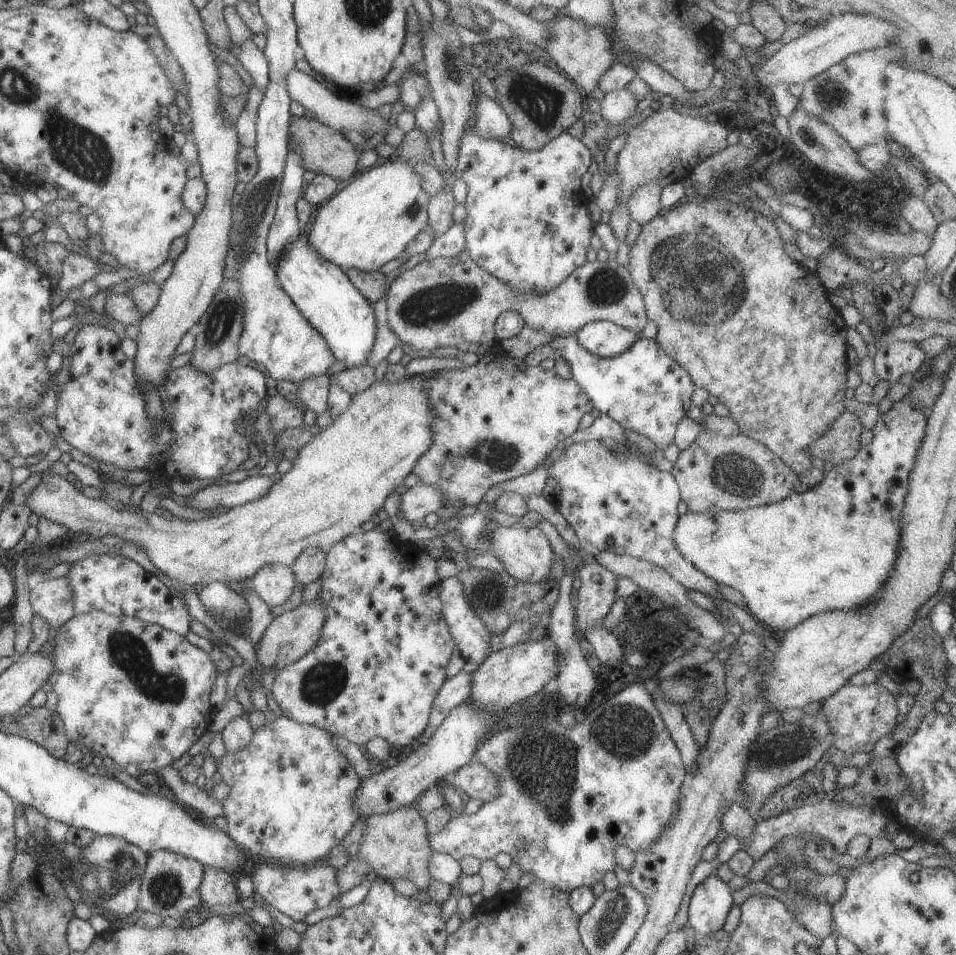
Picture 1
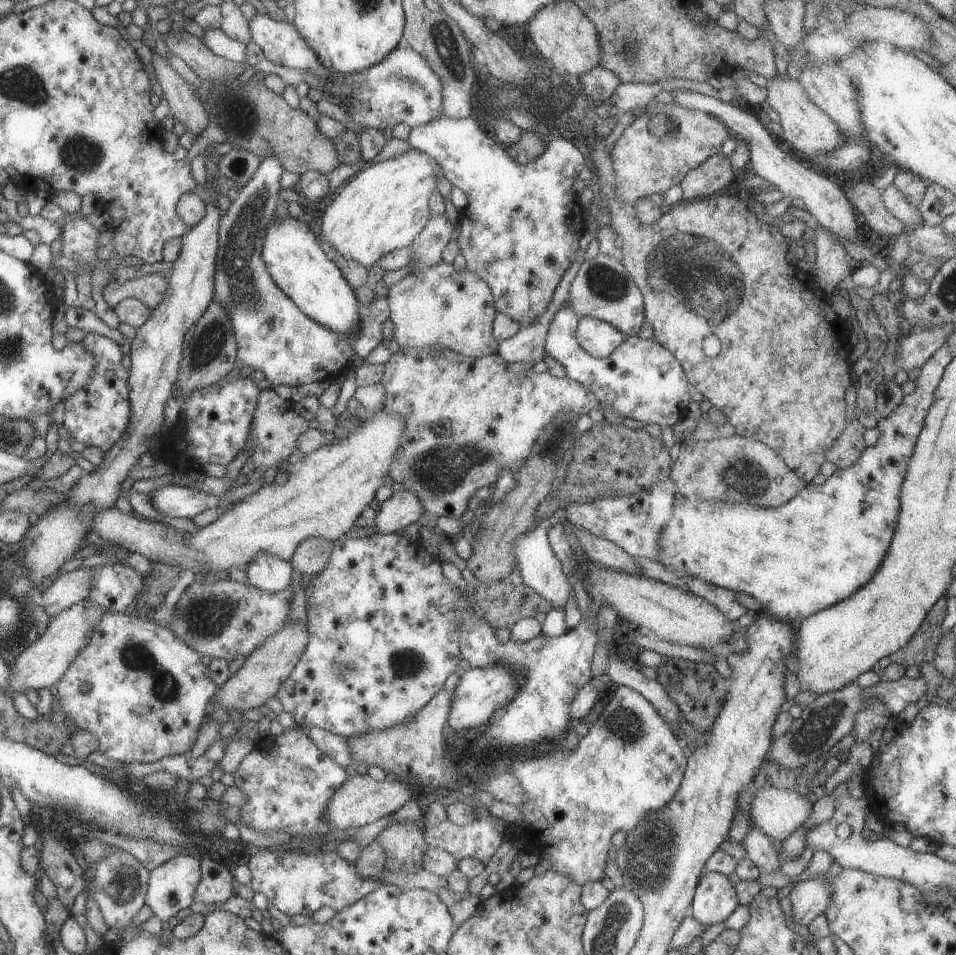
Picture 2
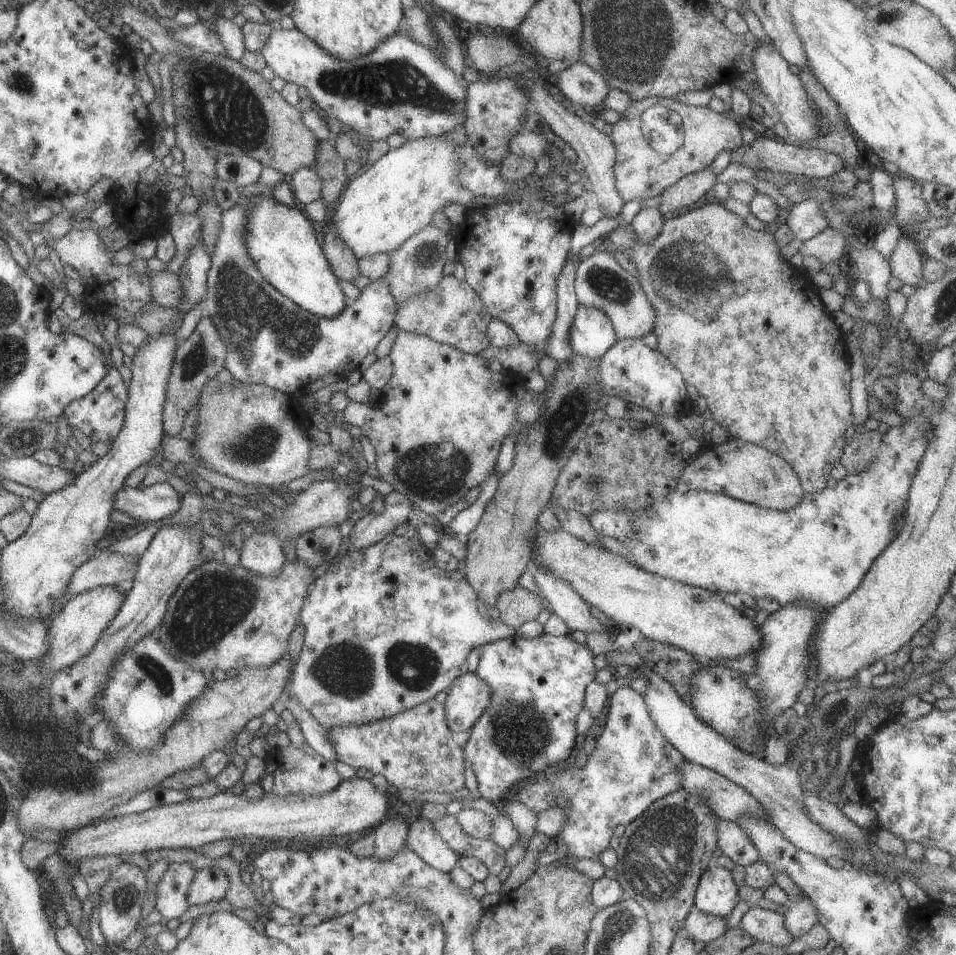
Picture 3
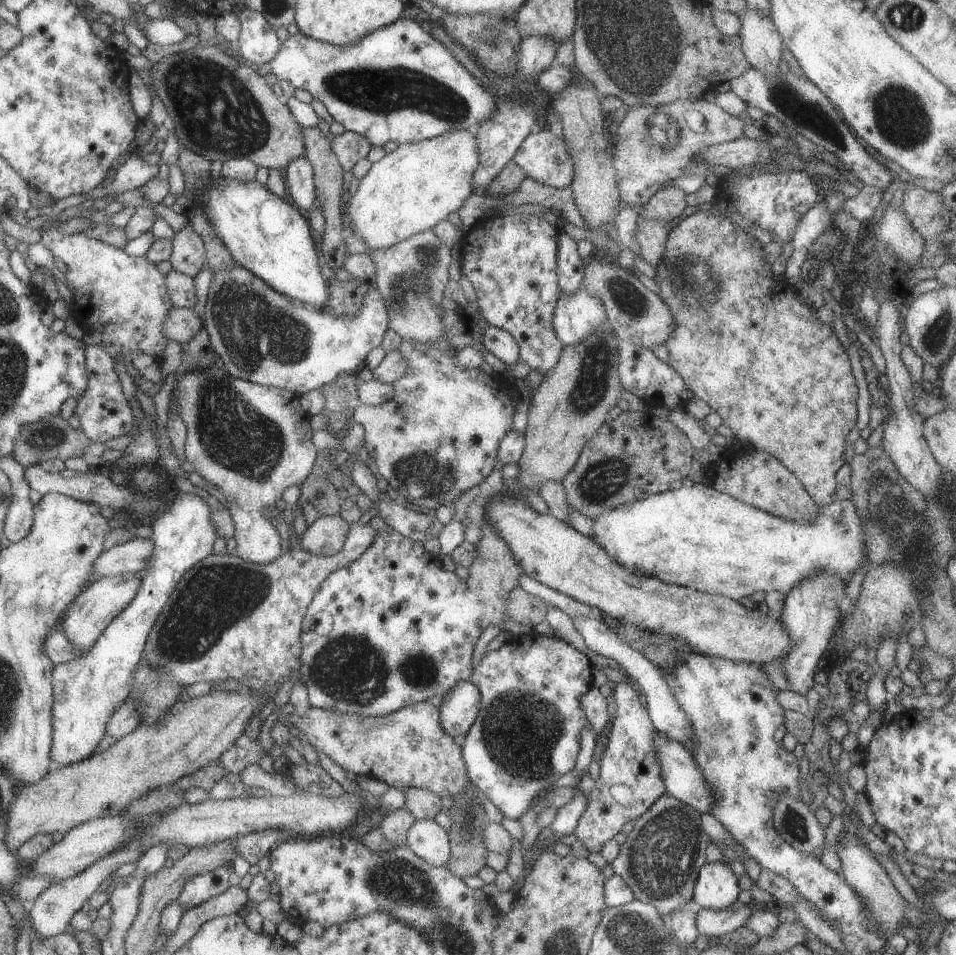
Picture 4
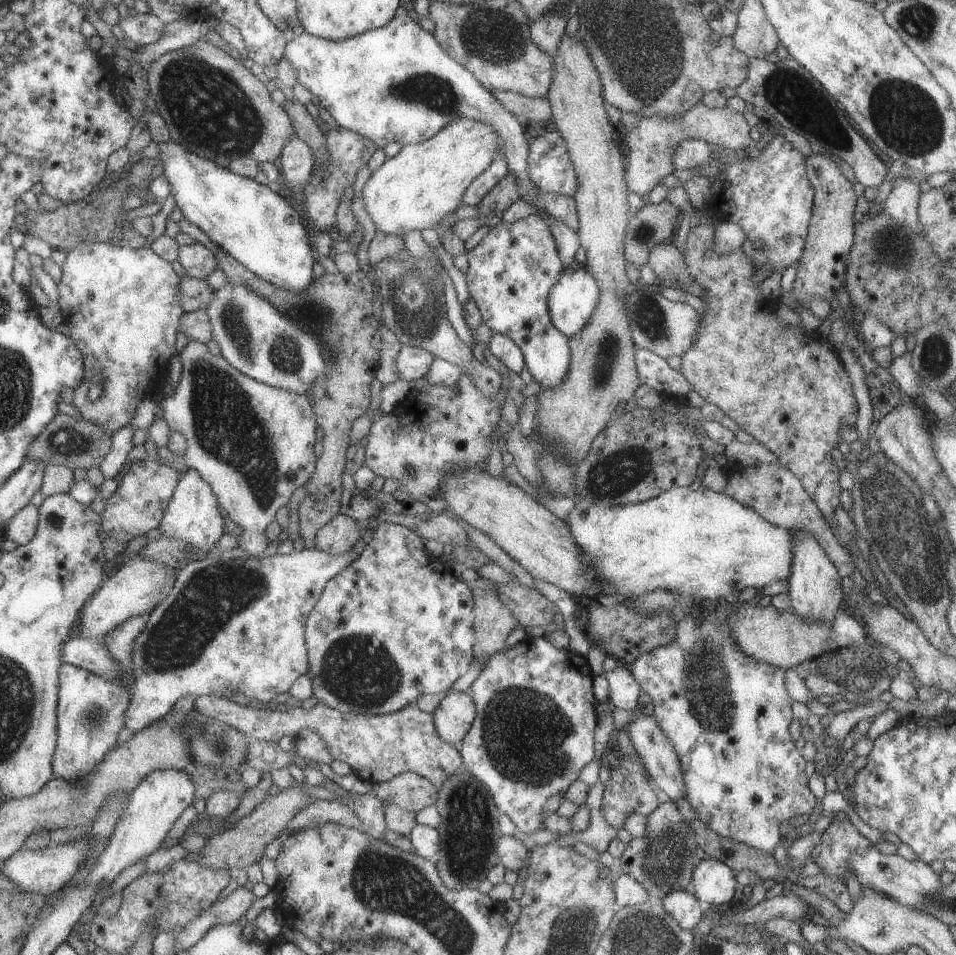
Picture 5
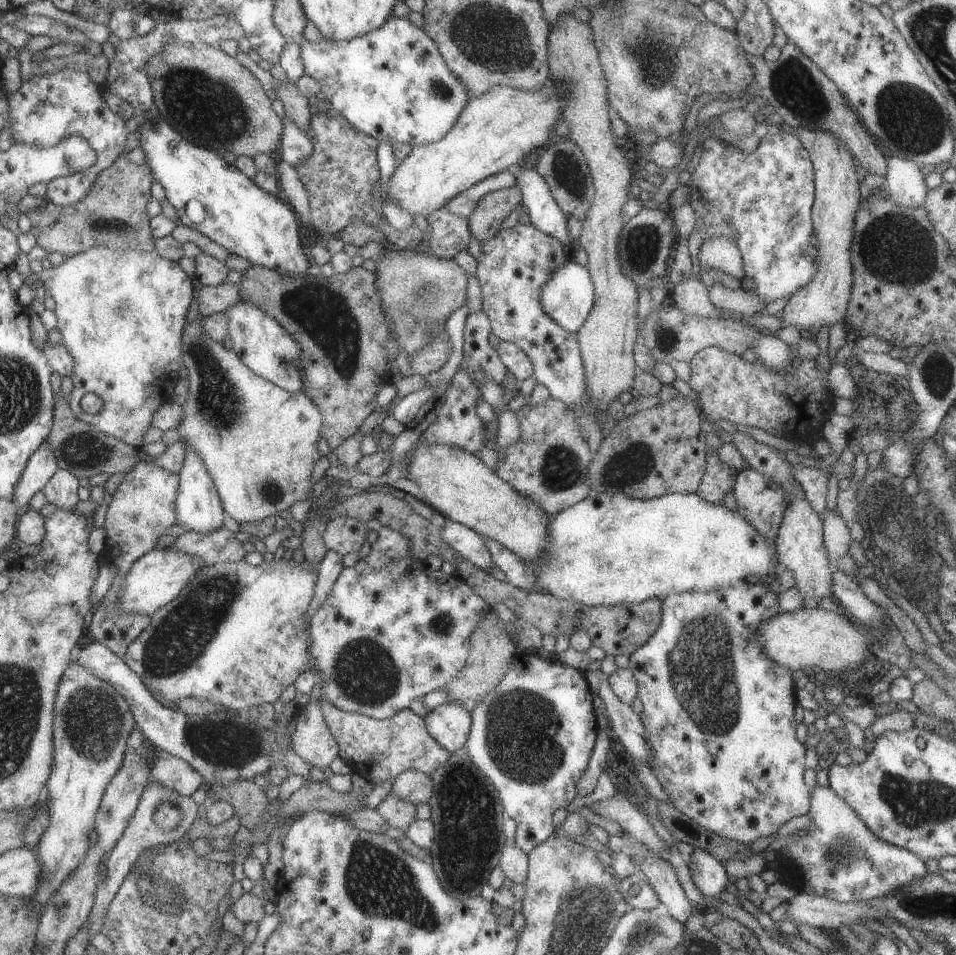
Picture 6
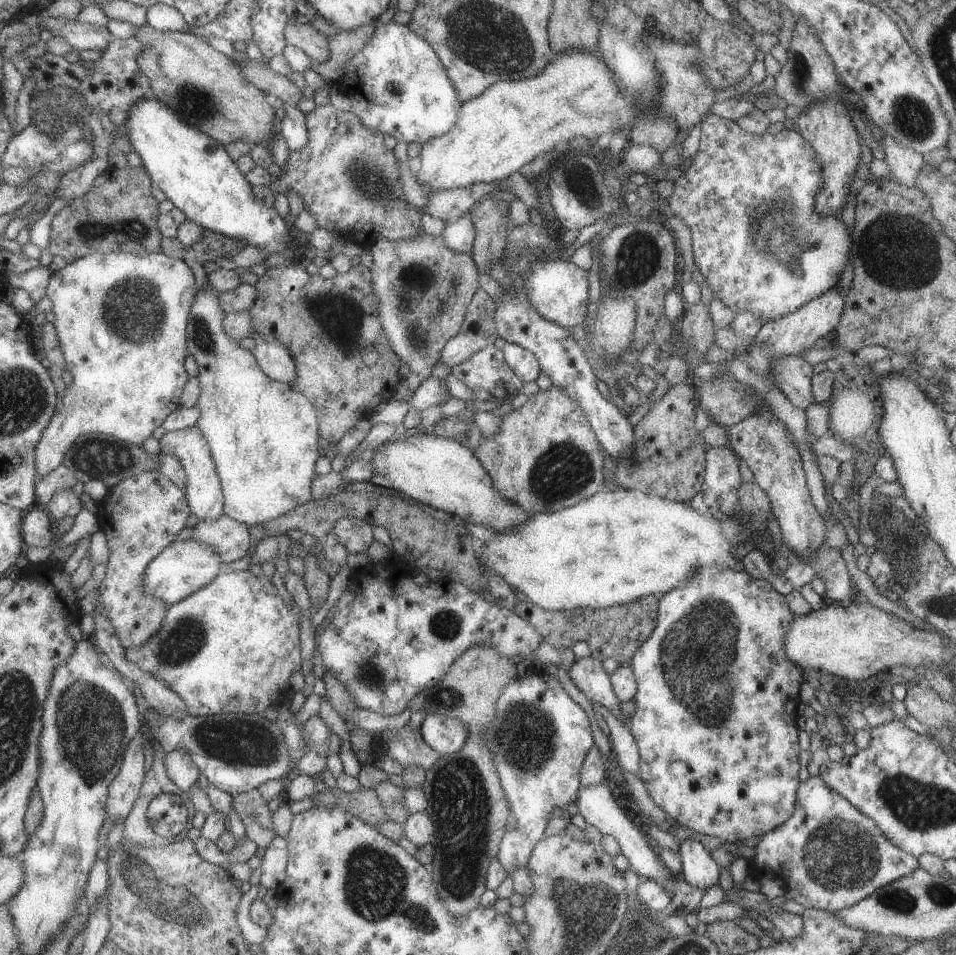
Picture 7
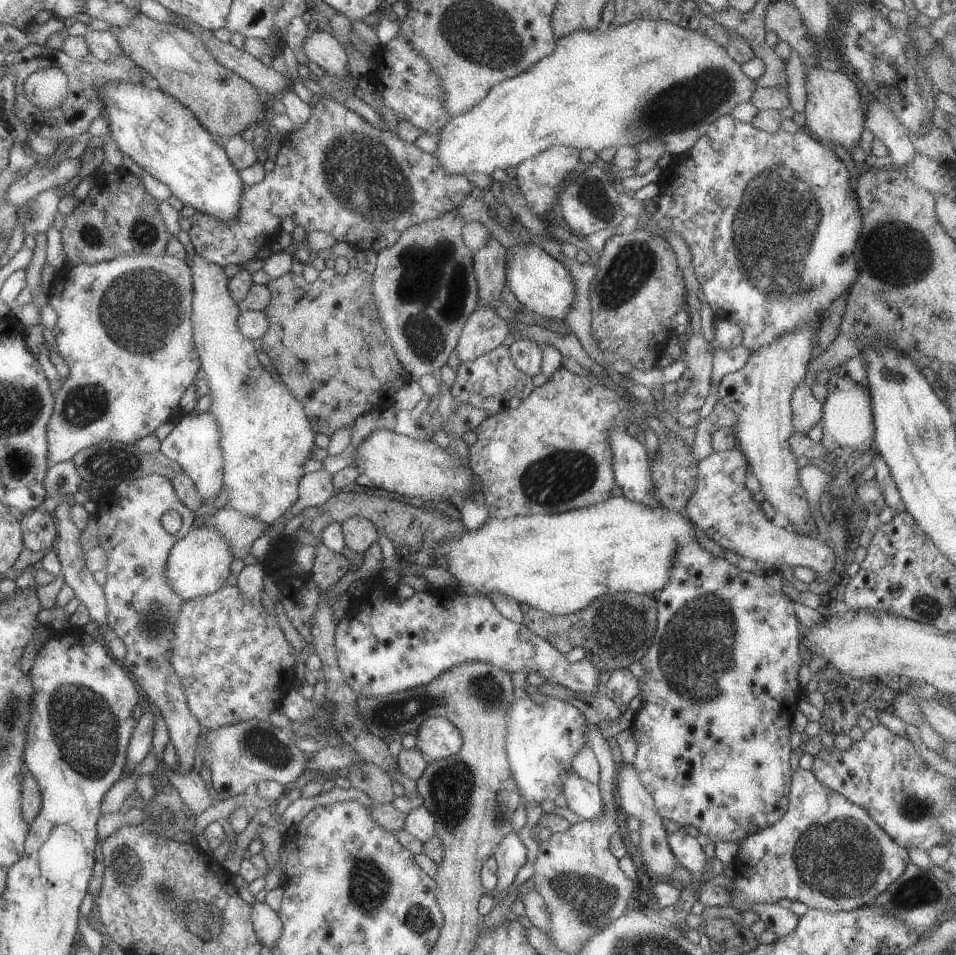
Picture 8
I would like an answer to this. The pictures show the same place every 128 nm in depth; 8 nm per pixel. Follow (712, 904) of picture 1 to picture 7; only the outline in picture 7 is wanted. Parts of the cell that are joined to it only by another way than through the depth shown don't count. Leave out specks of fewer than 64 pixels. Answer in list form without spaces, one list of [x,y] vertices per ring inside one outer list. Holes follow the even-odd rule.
[[[697,837],[679,842],[677,852],[682,864],[682,879],[685,882],[701,889],[717,884],[718,865],[713,861],[711,853],[699,843]]]

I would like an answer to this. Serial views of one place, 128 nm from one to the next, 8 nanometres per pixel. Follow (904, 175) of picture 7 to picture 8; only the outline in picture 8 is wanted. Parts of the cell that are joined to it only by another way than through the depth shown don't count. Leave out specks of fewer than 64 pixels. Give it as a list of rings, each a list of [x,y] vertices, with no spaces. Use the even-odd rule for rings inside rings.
[[[880,100],[869,102],[864,114],[864,128],[867,128],[875,139],[880,140],[888,150],[891,165],[902,169],[916,152],[909,132],[895,118],[894,112]]]

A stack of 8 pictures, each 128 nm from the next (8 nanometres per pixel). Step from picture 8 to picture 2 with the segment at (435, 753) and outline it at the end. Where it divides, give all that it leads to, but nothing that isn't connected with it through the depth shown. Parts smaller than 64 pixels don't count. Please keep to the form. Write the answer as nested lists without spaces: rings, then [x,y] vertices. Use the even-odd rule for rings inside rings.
[[[491,664],[487,668],[473,667],[460,674],[453,690],[451,710],[446,718],[447,726],[459,735],[464,730],[476,729],[493,717],[493,712],[507,705],[507,702],[517,694],[515,672],[505,664]]]

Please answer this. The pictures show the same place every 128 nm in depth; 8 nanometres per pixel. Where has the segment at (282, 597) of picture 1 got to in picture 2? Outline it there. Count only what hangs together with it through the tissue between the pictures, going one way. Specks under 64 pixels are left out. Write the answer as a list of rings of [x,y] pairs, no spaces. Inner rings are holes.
[[[257,552],[245,567],[248,583],[265,592],[281,592],[290,589],[292,566],[267,552]]]

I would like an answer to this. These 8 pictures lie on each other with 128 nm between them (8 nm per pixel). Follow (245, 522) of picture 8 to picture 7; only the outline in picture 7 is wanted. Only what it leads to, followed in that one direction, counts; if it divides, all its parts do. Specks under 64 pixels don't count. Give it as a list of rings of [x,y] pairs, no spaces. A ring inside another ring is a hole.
[[[221,513],[214,519],[199,519],[194,525],[195,540],[212,546],[223,564],[243,558],[249,553],[248,528],[246,524],[229,518]]]

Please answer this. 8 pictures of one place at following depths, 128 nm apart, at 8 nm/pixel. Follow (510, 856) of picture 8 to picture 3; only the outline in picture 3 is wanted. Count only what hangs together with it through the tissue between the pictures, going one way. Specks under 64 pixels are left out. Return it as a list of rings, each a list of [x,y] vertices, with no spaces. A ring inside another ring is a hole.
[[[541,633],[529,638],[515,634],[478,648],[474,650],[478,656],[474,673],[487,684],[491,701],[468,730],[469,737],[462,749],[462,757],[473,771],[480,797],[499,810],[506,794],[513,791],[518,783],[547,773],[551,767],[561,766],[572,759],[577,744],[576,718],[584,708],[583,691],[594,680],[596,672],[591,651],[566,636]]]

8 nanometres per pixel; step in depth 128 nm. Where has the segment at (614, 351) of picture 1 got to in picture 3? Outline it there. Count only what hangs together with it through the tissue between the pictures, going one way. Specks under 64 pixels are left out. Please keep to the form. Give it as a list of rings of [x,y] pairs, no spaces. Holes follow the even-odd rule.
[[[578,305],[567,338],[572,352],[590,359],[605,354],[617,340],[611,321],[601,310]]]

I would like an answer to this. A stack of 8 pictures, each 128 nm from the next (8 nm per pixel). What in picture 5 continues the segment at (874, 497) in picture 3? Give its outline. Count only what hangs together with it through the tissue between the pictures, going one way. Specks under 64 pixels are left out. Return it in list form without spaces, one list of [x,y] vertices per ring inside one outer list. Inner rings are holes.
[[[674,487],[670,490],[657,494],[654,498],[649,498],[644,502],[632,503],[623,506],[609,506],[607,508],[604,505],[596,504],[593,506],[591,502],[585,502],[585,500],[578,500],[574,494],[571,496],[574,502],[573,508],[569,510],[567,518],[565,518],[565,526],[567,530],[571,532],[571,538],[573,542],[577,544],[579,552],[583,556],[587,556],[591,562],[591,570],[595,570],[595,582],[597,582],[597,590],[601,594],[607,594],[607,597],[613,596],[613,594],[621,594],[621,596],[641,596],[645,594],[647,590],[667,590],[667,592],[673,592],[673,594],[681,594],[681,596],[691,596],[698,602],[709,601],[711,599],[723,598],[723,600],[737,601],[739,592],[745,588],[754,588],[757,592],[763,587],[775,582],[775,580],[788,580],[789,570],[791,570],[791,534],[790,530],[784,530],[779,526],[773,526],[769,524],[765,518],[761,518],[757,512],[753,512],[751,508],[745,508],[729,498],[724,493],[716,494],[706,487],[701,487],[697,490],[689,490],[687,487]]]

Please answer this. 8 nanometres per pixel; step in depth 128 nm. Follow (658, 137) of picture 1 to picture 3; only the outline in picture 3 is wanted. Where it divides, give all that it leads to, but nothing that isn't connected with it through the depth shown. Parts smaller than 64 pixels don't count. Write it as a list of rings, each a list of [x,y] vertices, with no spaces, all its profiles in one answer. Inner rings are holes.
[[[645,97],[640,101],[631,101],[623,112],[623,118],[612,126],[609,137],[614,144],[615,158],[612,166],[615,190],[623,201],[641,200],[658,196],[669,185],[673,185],[682,176],[702,171],[709,167],[713,158],[721,150],[732,151],[742,142],[737,122],[727,118],[725,113],[711,110],[707,105],[694,106],[680,103],[665,97]],[[654,104],[674,110],[681,117],[683,142],[678,149],[669,155],[651,149],[647,140],[641,136],[641,113]]]

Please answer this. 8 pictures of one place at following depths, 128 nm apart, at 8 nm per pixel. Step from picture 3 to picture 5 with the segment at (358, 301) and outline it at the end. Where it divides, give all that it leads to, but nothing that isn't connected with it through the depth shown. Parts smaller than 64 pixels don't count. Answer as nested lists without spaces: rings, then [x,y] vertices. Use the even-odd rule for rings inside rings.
[[[227,281],[222,287],[213,289],[213,298],[204,312],[209,318],[211,340],[216,342],[219,355],[244,376],[273,388],[298,394],[310,391],[313,382],[323,376],[325,360],[321,356],[315,336],[301,330],[287,316],[283,316],[275,306],[271,306],[265,298],[251,292],[249,288],[241,284],[230,284]]]

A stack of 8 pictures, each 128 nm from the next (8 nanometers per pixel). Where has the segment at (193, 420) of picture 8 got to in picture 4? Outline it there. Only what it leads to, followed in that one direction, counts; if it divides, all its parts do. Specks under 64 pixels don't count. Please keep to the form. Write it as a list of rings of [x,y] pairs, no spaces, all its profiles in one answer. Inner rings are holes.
[[[194,493],[175,494],[167,510],[149,523],[152,528],[151,542],[154,549],[147,563],[145,574],[142,576],[139,590],[135,598],[101,631],[93,646],[79,658],[68,663],[57,663],[52,668],[53,704],[51,709],[52,743],[49,751],[50,760],[54,767],[66,767],[89,758],[97,749],[97,744],[106,733],[106,724],[115,709],[127,698],[131,690],[132,674],[141,662],[143,647],[163,603],[183,573],[212,553],[211,546],[216,533],[215,523],[211,520],[210,507]]]

